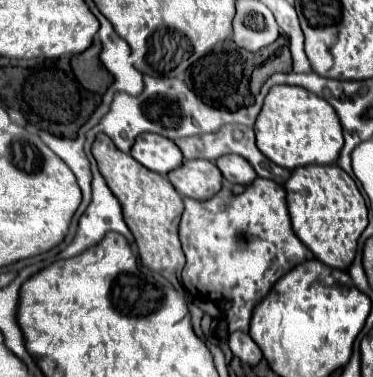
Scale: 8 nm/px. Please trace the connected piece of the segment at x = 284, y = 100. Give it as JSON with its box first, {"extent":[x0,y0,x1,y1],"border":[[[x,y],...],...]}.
{"extent":[255,85,343,169],"border":[[[275,85],[269,89],[255,121],[255,137],[259,151],[285,169],[313,163],[331,165],[337,161],[343,147],[341,123],[335,109],[311,91],[293,85]]]}

